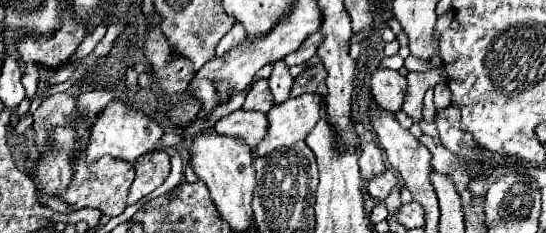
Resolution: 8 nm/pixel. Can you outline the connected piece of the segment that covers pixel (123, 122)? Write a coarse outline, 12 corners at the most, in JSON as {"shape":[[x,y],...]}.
{"shape":[[116,99],[92,125],[86,161],[132,163],[160,147],[162,127]]}

